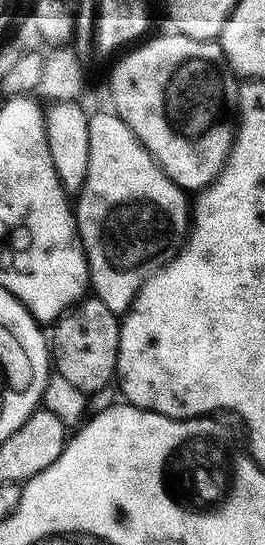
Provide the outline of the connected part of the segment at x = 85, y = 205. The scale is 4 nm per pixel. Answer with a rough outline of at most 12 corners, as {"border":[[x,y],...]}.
{"border":[[116,112],[75,200],[92,295],[124,314],[189,235],[186,193]]}

